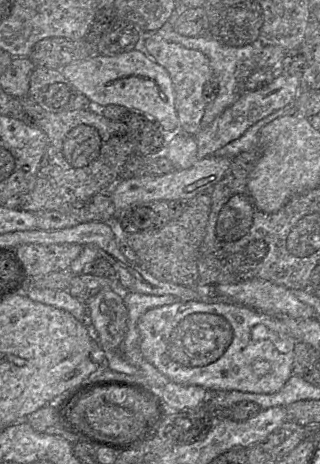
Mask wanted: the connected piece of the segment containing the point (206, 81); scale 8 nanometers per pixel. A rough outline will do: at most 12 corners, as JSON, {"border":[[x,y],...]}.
{"border":[[146,34],[172,79],[179,131],[195,136],[219,91],[201,51]]}

